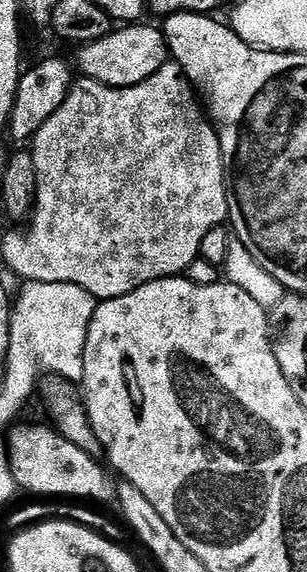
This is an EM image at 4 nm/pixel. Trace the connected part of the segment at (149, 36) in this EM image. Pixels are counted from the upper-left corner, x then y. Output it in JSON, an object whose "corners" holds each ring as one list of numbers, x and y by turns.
{"corners":[[132,22,127,26,117,27,108,33,106,38,98,38,98,42,90,42,79,49,74,59,75,67,81,77,97,80,111,88,129,88,146,82,162,66,169,63,170,53,164,33,159,27,151,28,145,22]]}

